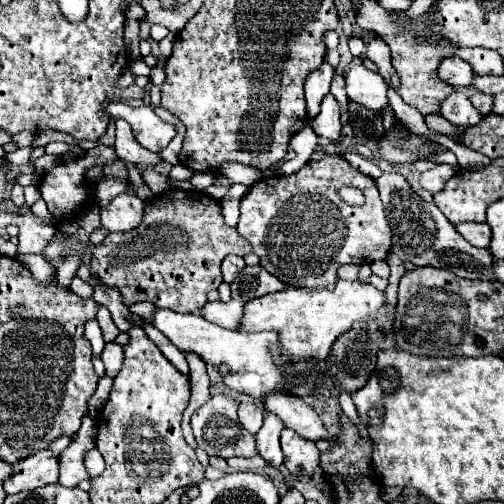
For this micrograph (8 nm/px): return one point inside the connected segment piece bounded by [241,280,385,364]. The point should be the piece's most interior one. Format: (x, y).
(309, 320)

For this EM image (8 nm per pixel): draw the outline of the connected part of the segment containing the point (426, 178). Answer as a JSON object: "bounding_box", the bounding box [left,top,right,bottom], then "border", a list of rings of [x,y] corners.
{"bounding_box":[421,164,455,194],"border":[[[441,164],[441,166],[421,174],[421,186],[425,190],[429,190],[431,194],[437,194],[437,192],[441,192],[445,188],[447,180],[451,180],[453,174],[455,174],[455,168],[447,166],[447,164]]]}

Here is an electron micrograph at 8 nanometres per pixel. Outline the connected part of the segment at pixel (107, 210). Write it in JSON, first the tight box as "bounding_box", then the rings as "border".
{"bounding_box":[101,192,143,232],"border":[[[121,192],[111,198],[107,206],[101,206],[101,224],[111,232],[127,232],[135,228],[143,216],[143,200],[135,194]]]}

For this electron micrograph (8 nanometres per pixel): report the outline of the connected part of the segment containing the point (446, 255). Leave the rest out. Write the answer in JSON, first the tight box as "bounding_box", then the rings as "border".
{"bounding_box":[377,172,495,280],"border":[[[383,172],[377,178],[377,188],[381,194],[381,202],[385,206],[385,216],[393,232],[393,248],[403,262],[413,262],[415,266],[433,266],[451,270],[455,276],[469,280],[495,280],[491,276],[493,256],[489,250],[479,250],[471,246],[455,226],[439,212],[439,208],[431,202],[425,202],[409,182],[397,172]]]}

